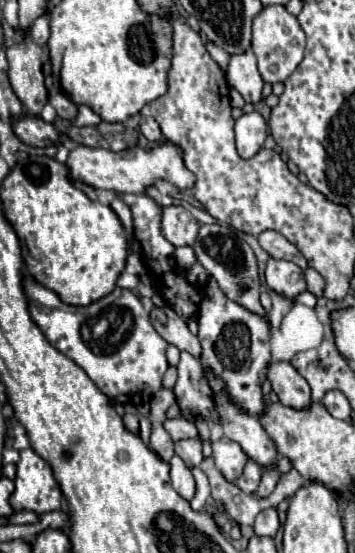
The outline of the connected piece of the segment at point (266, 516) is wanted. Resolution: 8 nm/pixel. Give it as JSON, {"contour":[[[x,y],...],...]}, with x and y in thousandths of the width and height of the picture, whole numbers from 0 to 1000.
{"contour":[[[755,919],[744,926],[732,926],[715,940],[715,962],[721,969],[777,969],[783,962],[783,926],[772,919]]]}

